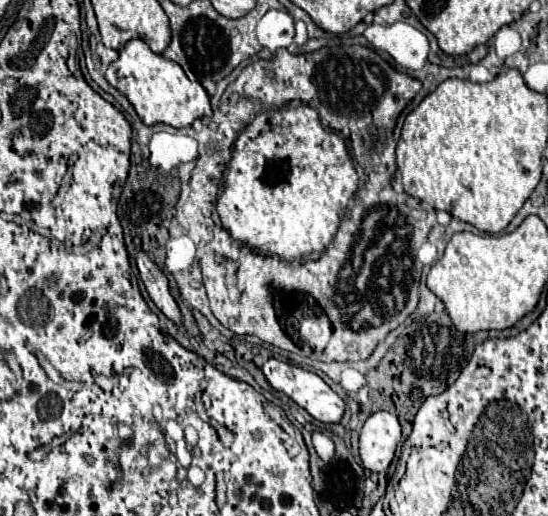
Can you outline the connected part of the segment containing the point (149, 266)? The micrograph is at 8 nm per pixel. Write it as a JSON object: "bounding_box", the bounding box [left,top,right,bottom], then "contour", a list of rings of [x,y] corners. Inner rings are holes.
{"bounding_box":[136,251,180,323],"contour":[[[140,251],[138,253],[138,259],[136,259],[136,265],[138,265],[138,271],[140,271],[140,277],[152,297],[152,301],[156,303],[156,307],[174,323],[180,323],[180,309],[174,301],[174,297],[170,295],[170,287],[168,287],[168,279],[164,277],[164,273],[156,267],[156,263],[144,253]]]}

